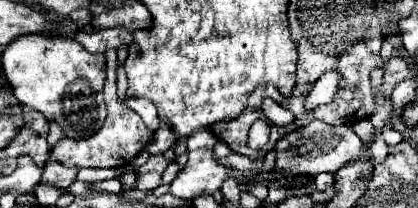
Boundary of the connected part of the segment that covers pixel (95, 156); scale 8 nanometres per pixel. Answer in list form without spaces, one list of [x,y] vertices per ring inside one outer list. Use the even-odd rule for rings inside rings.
[[[107,49],[105,51],[107,57],[107,79],[105,79],[105,87],[103,87],[103,95],[105,95],[105,105],[107,105],[107,119],[103,123],[103,127],[83,139],[71,139],[67,135],[63,135],[63,139],[59,139],[59,143],[51,149],[51,159],[65,163],[69,167],[123,167],[127,163],[133,161],[133,157],[137,153],[141,153],[153,139],[153,131],[143,123],[143,119],[129,107],[125,107],[119,97],[117,97],[117,53],[115,49]]]

